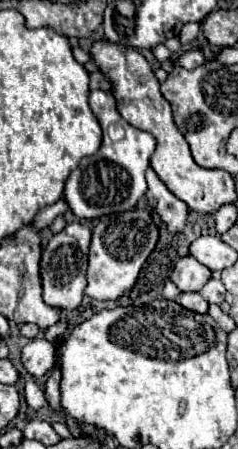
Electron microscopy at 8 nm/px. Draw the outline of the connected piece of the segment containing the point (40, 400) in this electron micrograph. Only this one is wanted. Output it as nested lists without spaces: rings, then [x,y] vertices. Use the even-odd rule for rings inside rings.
[[[24,376],[26,378],[26,388],[24,388],[24,398],[28,402],[30,408],[38,410],[46,404],[46,396],[44,396],[44,390],[38,386],[38,382],[32,378],[32,376]]]

